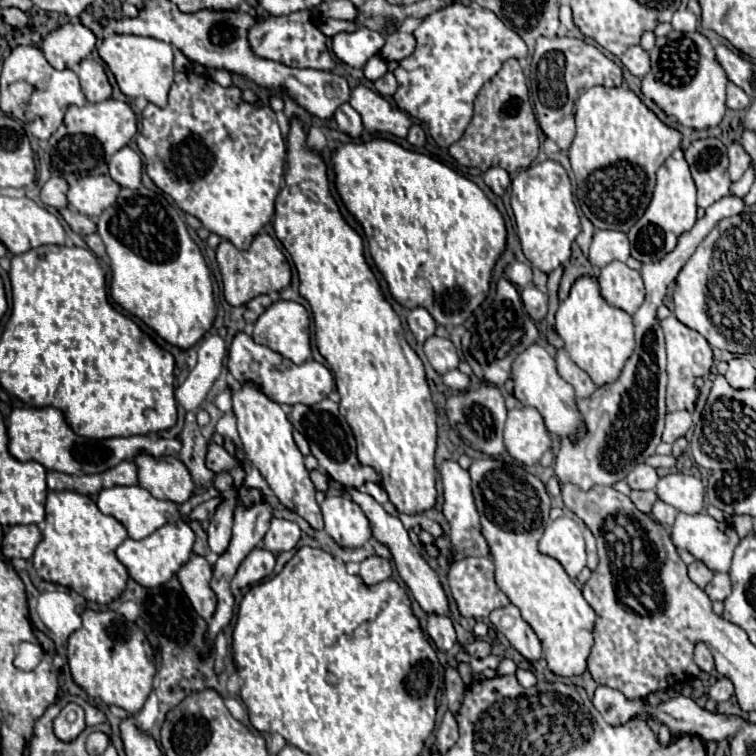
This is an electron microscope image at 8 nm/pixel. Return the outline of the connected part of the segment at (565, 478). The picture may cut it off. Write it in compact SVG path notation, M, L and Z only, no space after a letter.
M724 196L714 202L704 218L696 220L694 228L678 238L678 246L674 252L664 256L660 262L644 264L642 278L646 286L644 304L632 316L636 326L636 348L630 360L626 362L620 378L614 384L606 384L598 388L590 398L578 400L576 408L580 412L580 420L586 426L586 434L578 440L562 438L560 450L556 456L556 476L560 482L578 484L582 490L588 490L596 484L614 486L624 480L634 466L646 462L662 442L664 416L666 416L666 352L664 352L664 334L660 322L656 318L656 310L666 296L666 288L676 280L680 268L696 250L696 246L708 236L708 232L728 216L740 215L744 212L744 202L734 196Z

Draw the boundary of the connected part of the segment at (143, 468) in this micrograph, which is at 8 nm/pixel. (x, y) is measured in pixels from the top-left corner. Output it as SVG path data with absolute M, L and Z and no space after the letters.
M140 452L136 454L134 464L138 468L138 484L154 498L184 504L192 496L194 482L180 460L172 456L156 460L150 454Z

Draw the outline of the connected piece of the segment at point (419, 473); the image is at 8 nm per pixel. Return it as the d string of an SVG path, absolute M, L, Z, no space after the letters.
M294 118L290 124L290 150L286 186L276 198L274 230L276 238L290 252L300 278L300 296L308 300L316 324L316 346L328 362L340 394L340 414L350 424L356 438L358 462L380 474L380 486L388 492L398 512L422 514L436 506L436 408L424 376L422 360L404 340L400 318L382 296L380 284L364 260L362 238L346 224L338 204L330 196L326 164L320 154L306 150L306 132Z

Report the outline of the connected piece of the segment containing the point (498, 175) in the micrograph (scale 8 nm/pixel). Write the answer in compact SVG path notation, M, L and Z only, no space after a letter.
M490 168L488 172L484 172L484 184L496 194L496 196L504 196L506 188L510 186L510 176L506 170L502 168Z

